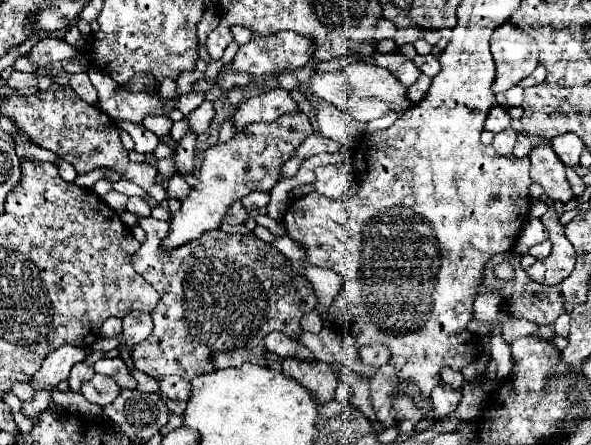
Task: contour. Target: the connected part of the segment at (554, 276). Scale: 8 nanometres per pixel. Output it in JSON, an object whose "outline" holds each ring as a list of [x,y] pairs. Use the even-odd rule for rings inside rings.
{"outline":[[[547,209],[547,213],[541,219],[549,231],[553,249],[551,249],[549,257],[535,261],[527,269],[527,275],[541,285],[559,285],[563,279],[567,279],[571,275],[571,271],[575,267],[575,249],[565,239],[563,225],[559,223],[559,215],[555,209]]]}

